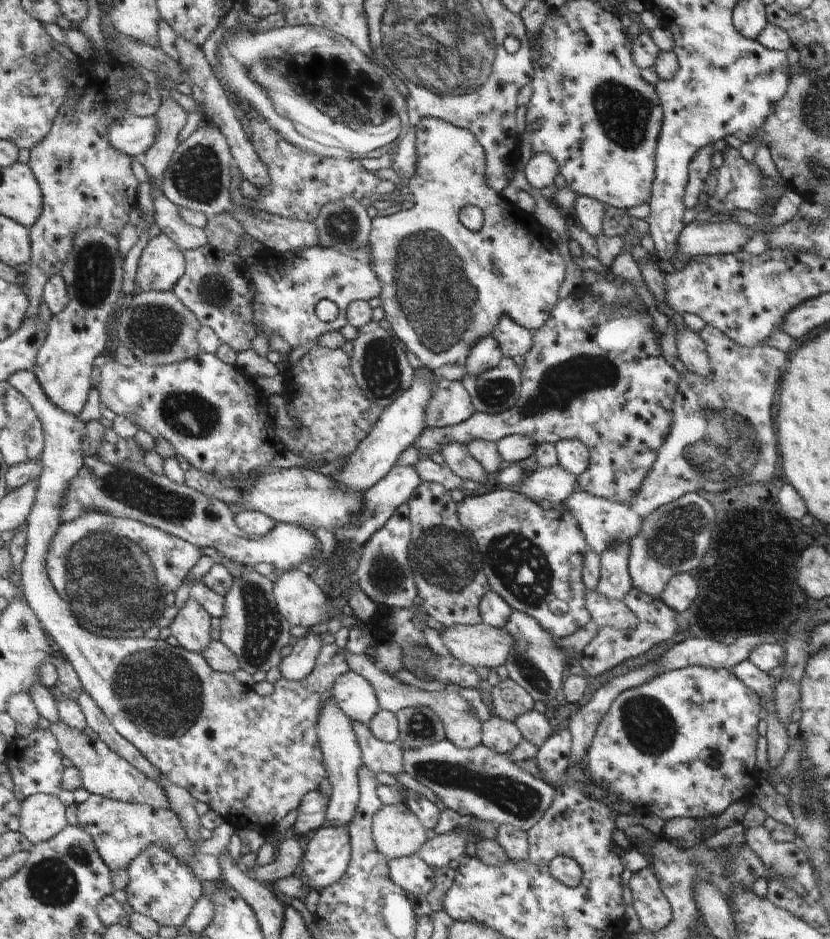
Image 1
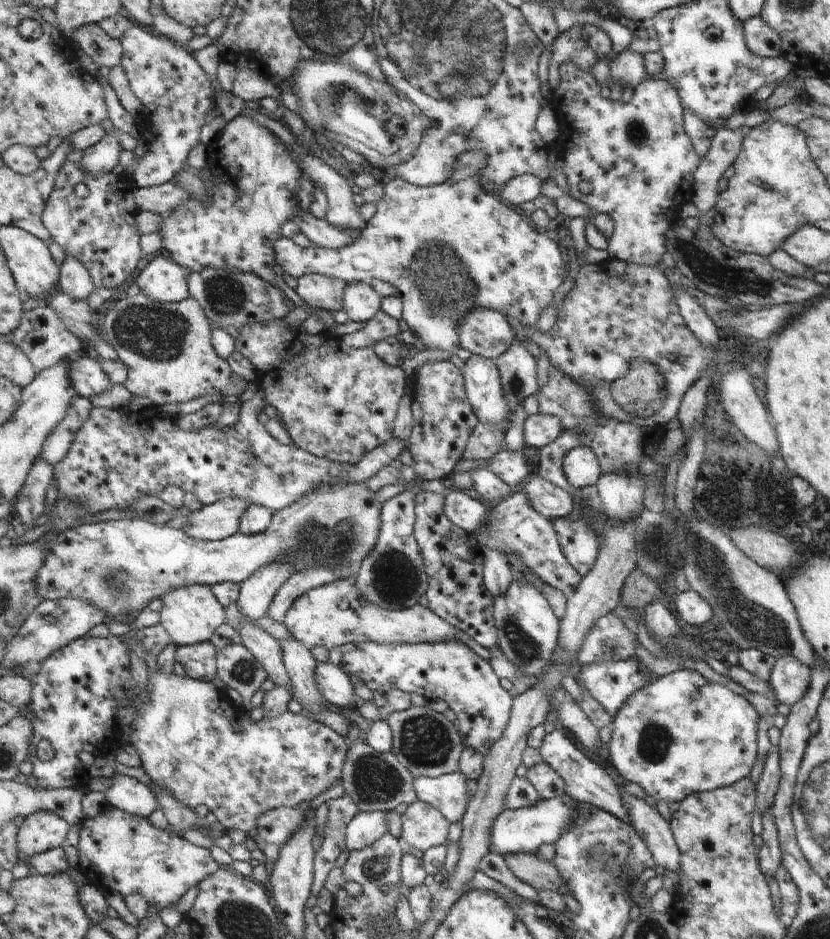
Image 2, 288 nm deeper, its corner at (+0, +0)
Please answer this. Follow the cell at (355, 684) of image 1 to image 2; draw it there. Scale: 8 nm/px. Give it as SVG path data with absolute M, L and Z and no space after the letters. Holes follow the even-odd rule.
M331 662L321 664L317 668L317 684L325 700L329 700L329 704L335 704L345 710L357 708L359 696L353 690L349 674L341 666L333 666Z

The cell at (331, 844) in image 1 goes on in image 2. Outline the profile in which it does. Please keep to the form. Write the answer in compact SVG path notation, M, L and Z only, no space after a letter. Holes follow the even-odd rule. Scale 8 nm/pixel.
M361 812L355 820L349 822L349 828L345 830L347 852L349 854L361 852L373 846L385 834L387 834L387 820L383 812Z

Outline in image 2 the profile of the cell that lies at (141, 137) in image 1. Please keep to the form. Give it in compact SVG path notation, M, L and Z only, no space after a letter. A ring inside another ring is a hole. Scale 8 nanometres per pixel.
M109 134L107 138L103 138L97 146L89 148L83 156L83 160L79 162L81 168L93 176L103 176L103 174L111 174L111 170L119 164L121 160L121 152L123 152L123 144L115 134Z

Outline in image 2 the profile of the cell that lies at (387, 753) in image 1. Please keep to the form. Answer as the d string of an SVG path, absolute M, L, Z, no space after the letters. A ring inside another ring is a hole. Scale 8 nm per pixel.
M457 770L455 774L441 776L441 778L419 776L415 778L413 784L419 796L419 802L433 804L449 818L449 822L463 822L475 790L469 776Z

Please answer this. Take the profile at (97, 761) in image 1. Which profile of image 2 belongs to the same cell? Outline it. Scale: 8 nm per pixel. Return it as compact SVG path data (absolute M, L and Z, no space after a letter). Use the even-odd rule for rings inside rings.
M107 770L107 780L113 780L111 788L105 790L105 800L109 806L117 806L119 810L125 810L129 814L135 816L151 816L155 810L161 808L157 794L151 792L149 786L145 786L143 782L131 778L131 776L123 776L123 774L113 774L111 770Z

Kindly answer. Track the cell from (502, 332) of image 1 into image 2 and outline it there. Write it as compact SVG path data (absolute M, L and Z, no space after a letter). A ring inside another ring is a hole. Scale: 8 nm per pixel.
M495 310L471 312L463 320L459 336L465 350L491 360L499 360L513 346L521 344L511 320Z

